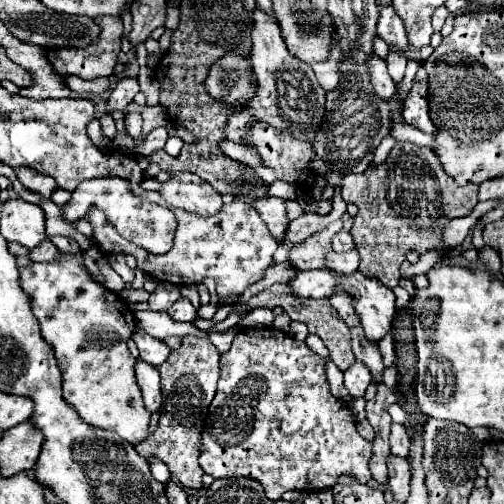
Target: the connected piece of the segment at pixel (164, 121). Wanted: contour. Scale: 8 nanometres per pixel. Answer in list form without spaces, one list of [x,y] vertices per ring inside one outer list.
[[[144,105],[142,107],[142,119],[144,119],[144,127],[142,127],[142,135],[136,139],[136,143],[140,143],[152,129],[162,127],[162,125],[168,125],[168,115],[162,109],[162,105],[156,105],[156,107]]]

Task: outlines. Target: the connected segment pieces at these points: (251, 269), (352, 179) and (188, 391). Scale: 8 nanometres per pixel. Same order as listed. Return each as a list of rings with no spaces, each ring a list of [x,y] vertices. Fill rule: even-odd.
[[[232,201],[212,217],[198,217],[176,207],[172,211],[176,215],[178,229],[174,245],[166,255],[154,255],[134,243],[128,243],[114,227],[110,227],[104,213],[98,209],[86,213],[84,219],[92,225],[92,241],[98,245],[100,253],[134,255],[140,271],[158,281],[168,281],[174,285],[200,285],[204,279],[212,277],[216,281],[216,295],[220,299],[240,297],[244,289],[262,281],[266,271],[274,265],[274,251],[278,249],[278,243],[272,239],[266,223],[252,205]]]
[[[398,143],[376,169],[368,169],[362,175],[346,175],[342,181],[342,197],[360,209],[350,229],[362,259],[360,271],[392,289],[398,285],[398,269],[410,251],[424,255],[430,249],[440,249],[442,231],[448,221],[464,217],[474,209],[478,203],[478,185],[454,185],[428,147]],[[408,159],[416,161],[404,163]]]
[[[186,335],[182,339],[182,345],[170,353],[170,357],[158,365],[162,377],[162,411],[160,411],[160,423],[158,429],[150,439],[144,439],[136,445],[136,451],[148,459],[150,455],[156,455],[162,459],[174,481],[178,481],[186,489],[200,489],[202,487],[202,467],[198,465],[198,453],[200,453],[200,431],[206,421],[208,405],[216,393],[216,383],[220,377],[218,367],[220,353],[212,345],[210,339],[200,339]]]

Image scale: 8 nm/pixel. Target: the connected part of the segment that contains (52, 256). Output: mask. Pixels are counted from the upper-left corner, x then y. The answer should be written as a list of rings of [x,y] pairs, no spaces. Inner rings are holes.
[[[50,239],[42,241],[42,245],[32,249],[32,253],[30,253],[30,259],[40,261],[40,263],[50,263],[50,261],[56,261],[58,257],[62,257],[62,253]]]

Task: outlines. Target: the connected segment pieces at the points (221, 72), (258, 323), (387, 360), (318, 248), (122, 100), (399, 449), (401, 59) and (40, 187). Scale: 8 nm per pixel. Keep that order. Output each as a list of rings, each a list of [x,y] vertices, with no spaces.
[[[234,53],[224,55],[210,67],[206,89],[212,97],[222,97],[228,105],[240,105],[240,109],[244,109],[256,91],[250,61]]]
[[[256,307],[252,309],[246,317],[240,319],[240,327],[270,327],[272,325],[272,311],[270,309],[262,309],[262,307]]]
[[[391,332],[387,333],[380,341],[380,351],[382,351],[384,365],[390,367],[394,363],[394,340]]]
[[[342,219],[330,223],[326,229],[318,231],[310,239],[306,239],[300,247],[290,253],[290,263],[294,263],[300,271],[304,269],[328,269],[326,255],[332,251],[330,239],[342,229]]]
[[[124,77],[118,81],[118,85],[114,87],[110,99],[108,99],[108,113],[112,111],[124,111],[126,105],[134,99],[134,95],[140,91],[140,85],[138,85],[138,79],[134,77]]]
[[[392,423],[392,433],[390,433],[390,447],[392,447],[392,455],[398,457],[408,457],[408,447],[410,447],[410,437],[406,433],[404,425]]]
[[[390,49],[386,63],[388,63],[388,73],[390,73],[390,77],[392,77],[394,81],[400,81],[400,79],[404,77],[404,69],[406,69],[406,63],[408,63],[406,53],[398,53],[398,51]]]
[[[20,167],[20,169],[14,169],[16,177],[20,179],[20,183],[28,189],[28,191],[34,191],[38,193],[40,197],[44,199],[50,199],[52,193],[56,191],[56,181],[48,175],[42,175],[42,173],[36,173],[28,167]]]

